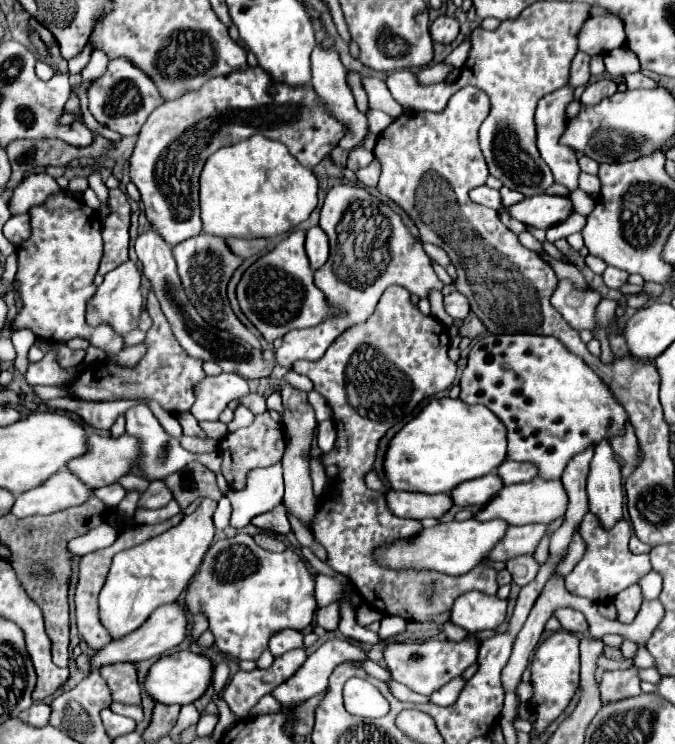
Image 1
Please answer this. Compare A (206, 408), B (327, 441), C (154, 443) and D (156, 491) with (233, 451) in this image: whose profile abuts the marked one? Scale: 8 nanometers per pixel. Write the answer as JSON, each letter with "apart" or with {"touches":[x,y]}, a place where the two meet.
{"A":"apart","B":"apart","C":{"touches":[220,458]},"D":"apart"}

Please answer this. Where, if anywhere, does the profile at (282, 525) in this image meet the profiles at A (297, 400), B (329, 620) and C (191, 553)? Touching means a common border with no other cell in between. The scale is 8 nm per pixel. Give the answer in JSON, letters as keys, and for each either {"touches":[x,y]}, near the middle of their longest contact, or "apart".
{"A":{"touches":[285,507]},"B":"apart","C":"apart"}

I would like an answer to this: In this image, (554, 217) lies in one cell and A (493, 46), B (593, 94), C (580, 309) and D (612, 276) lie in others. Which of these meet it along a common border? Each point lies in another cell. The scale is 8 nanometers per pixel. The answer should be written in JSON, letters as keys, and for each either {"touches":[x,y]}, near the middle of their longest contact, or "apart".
{"A":{"touches":[535,194]},"B":"apart","C":"apart","D":"apart"}

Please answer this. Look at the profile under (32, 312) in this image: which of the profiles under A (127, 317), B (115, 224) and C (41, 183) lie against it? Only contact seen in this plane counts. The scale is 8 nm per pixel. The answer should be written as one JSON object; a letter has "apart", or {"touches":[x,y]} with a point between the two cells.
{"A":{"touches":[99,324]},"B":{"touches":[102,247]},"C":{"touches":[44,201]}}

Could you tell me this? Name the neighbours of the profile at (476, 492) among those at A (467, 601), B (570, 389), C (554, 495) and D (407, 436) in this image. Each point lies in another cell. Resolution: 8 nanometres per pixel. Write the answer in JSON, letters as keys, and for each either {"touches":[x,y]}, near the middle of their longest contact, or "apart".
{"A":"apart","B":"apart","C":{"touches":[492,497]},"D":{"touches":[471,479]}}

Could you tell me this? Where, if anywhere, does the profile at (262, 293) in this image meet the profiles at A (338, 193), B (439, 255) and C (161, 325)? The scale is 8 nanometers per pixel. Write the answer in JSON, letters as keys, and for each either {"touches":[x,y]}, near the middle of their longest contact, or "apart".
{"A":{"touches":[329,302]},"B":"apart","C":"apart"}

